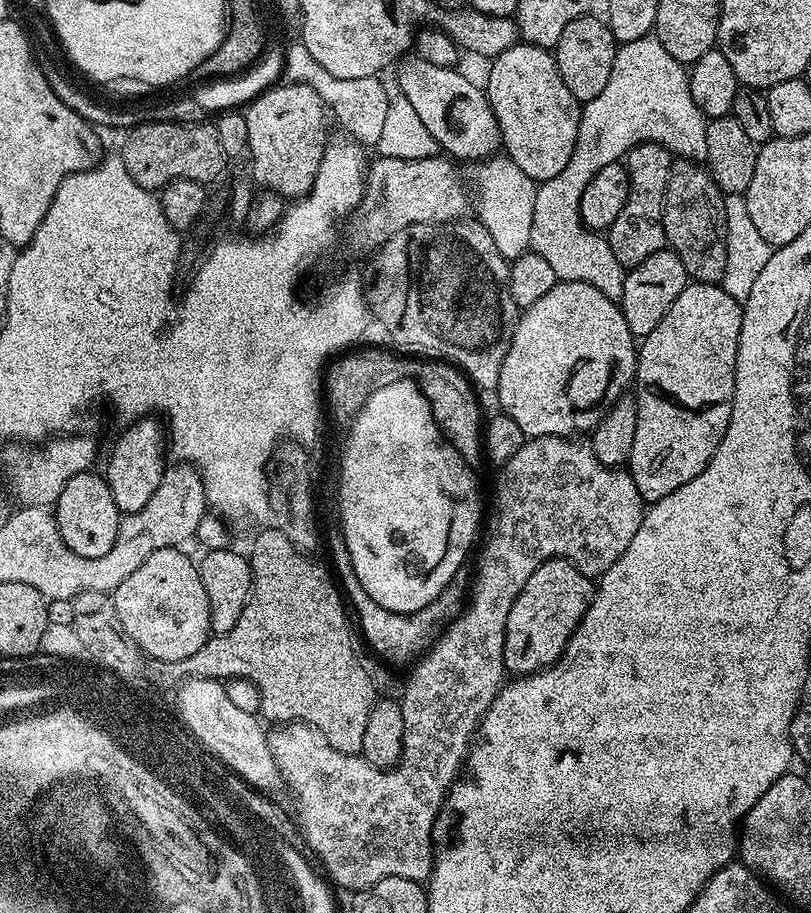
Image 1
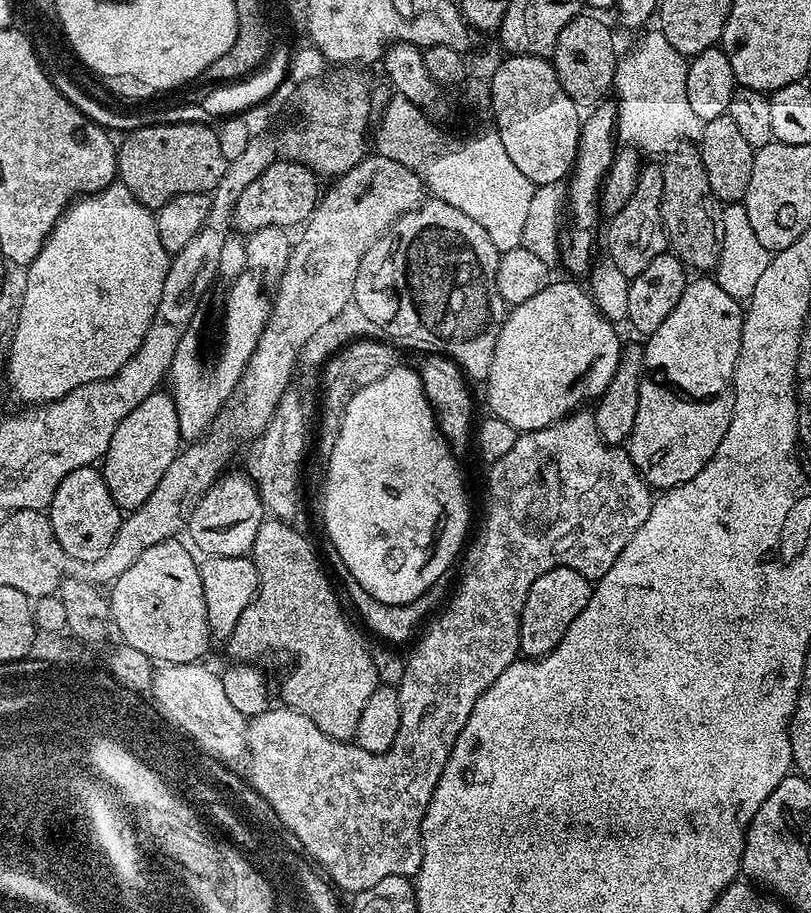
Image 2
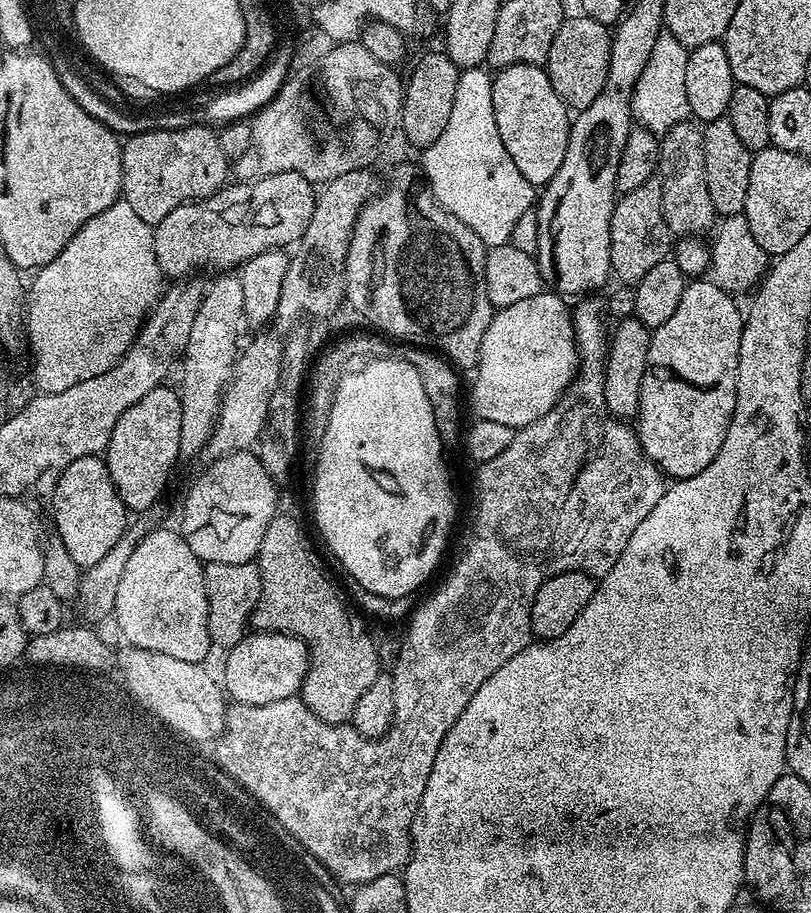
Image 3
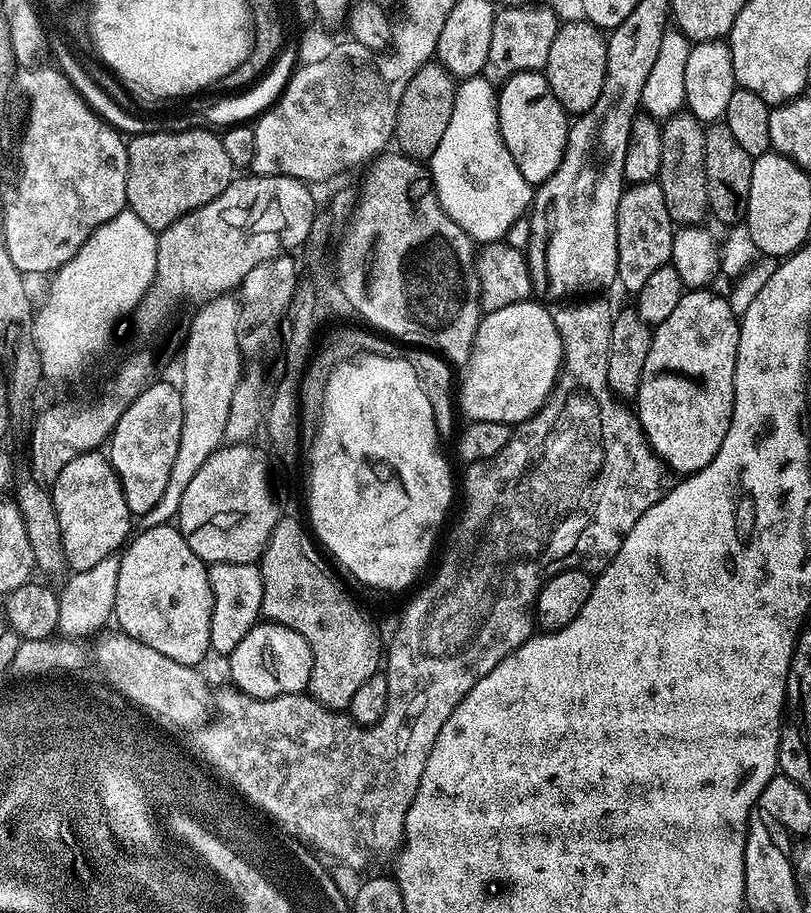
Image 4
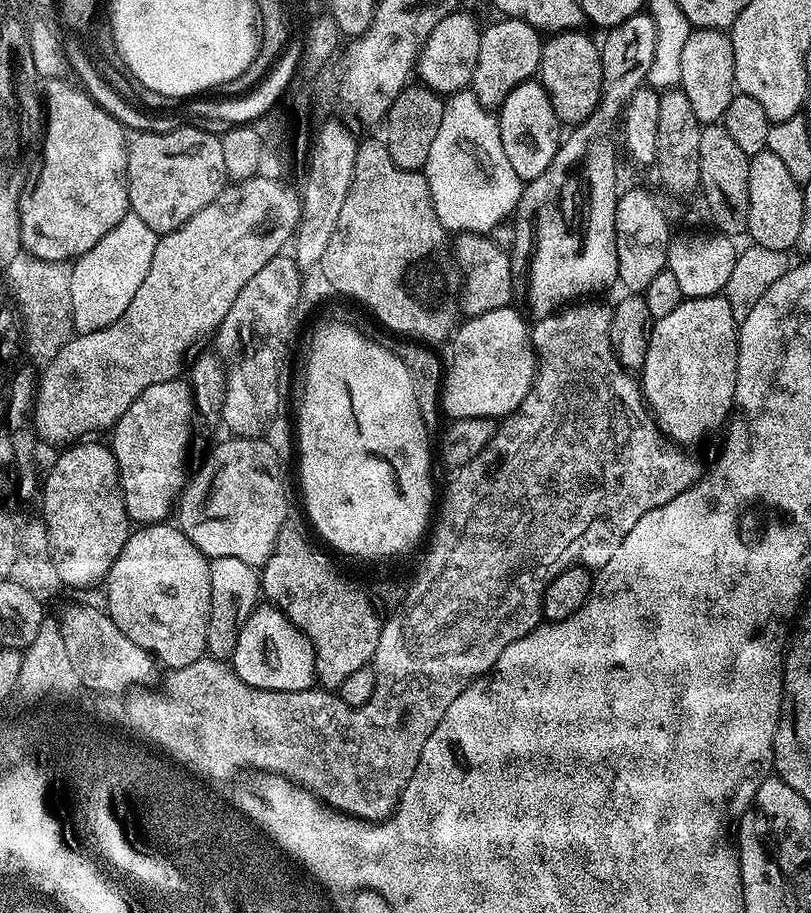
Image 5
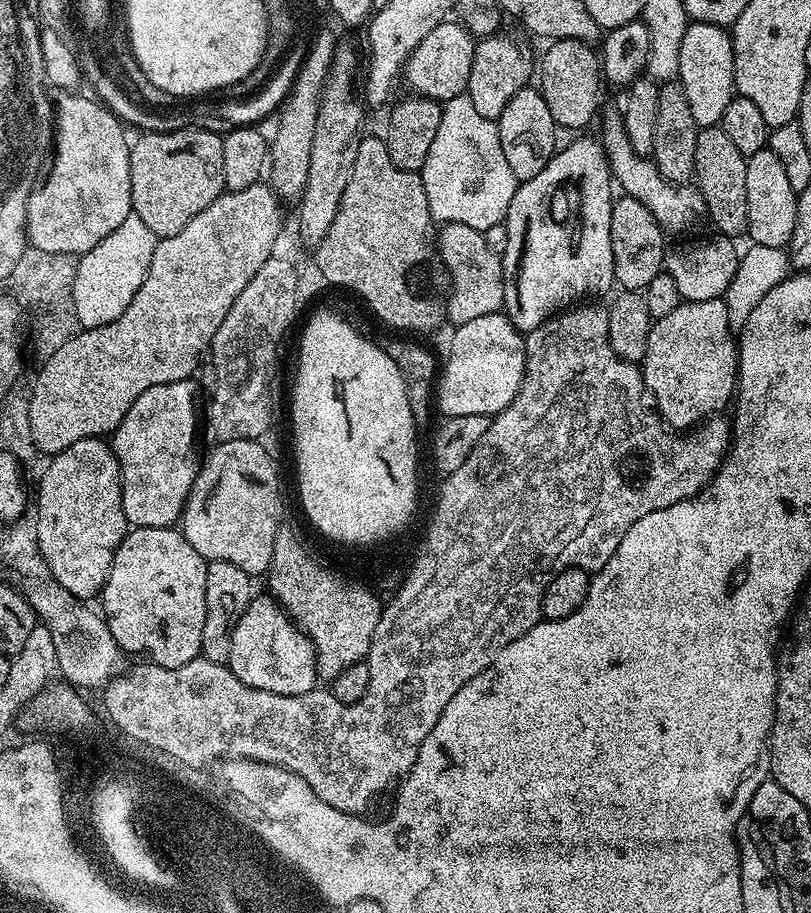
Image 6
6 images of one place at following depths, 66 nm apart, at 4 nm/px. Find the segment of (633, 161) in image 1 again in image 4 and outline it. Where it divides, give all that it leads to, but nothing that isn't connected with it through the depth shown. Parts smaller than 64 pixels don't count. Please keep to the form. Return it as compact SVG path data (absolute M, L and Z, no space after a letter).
M647 180L645 184L634 184L625 187L622 198L618 202L618 270L616 278L619 287L624 287L629 294L635 294L646 286L650 274L658 270L663 264L671 261L671 242L674 233L674 225L670 214L666 210L666 202L662 194L662 186L656 180Z

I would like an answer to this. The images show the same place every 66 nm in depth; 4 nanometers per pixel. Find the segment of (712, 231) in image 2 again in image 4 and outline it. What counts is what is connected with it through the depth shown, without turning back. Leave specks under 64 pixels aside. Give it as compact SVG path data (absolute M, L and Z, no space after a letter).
M679 110L663 121L662 166L658 182L673 225L699 225L703 216L709 215L706 194L706 138L705 125L687 110Z

